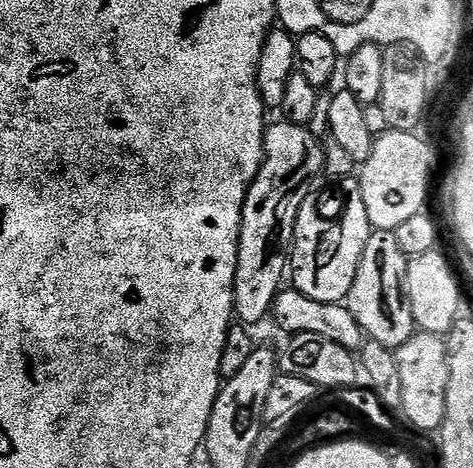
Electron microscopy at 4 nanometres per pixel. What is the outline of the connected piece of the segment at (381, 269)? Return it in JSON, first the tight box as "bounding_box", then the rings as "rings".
{"bounding_box":[345,231,416,351],"rings":[[[374,231],[364,247],[360,267],[356,271],[356,283],[345,299],[345,306],[352,311],[356,323],[369,340],[397,351],[416,332],[414,316],[406,304],[406,263],[408,258],[400,251],[393,232]]]}

